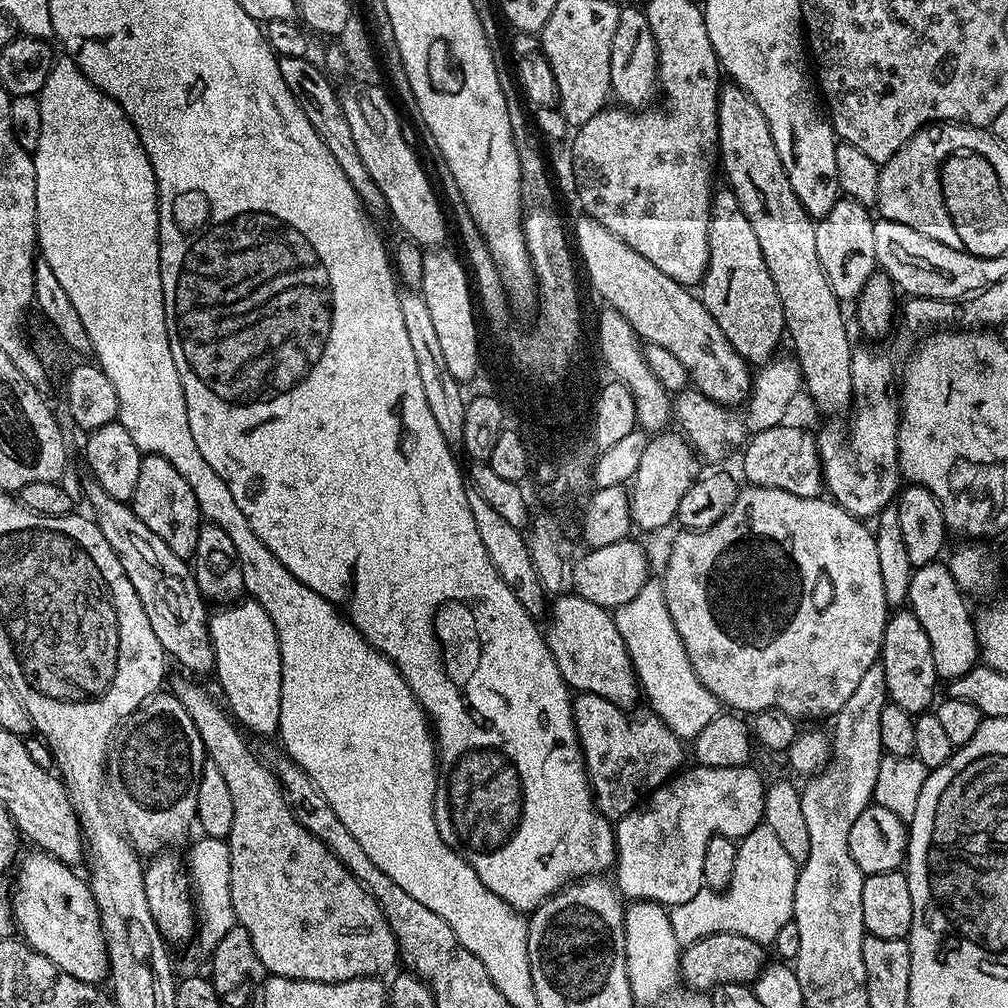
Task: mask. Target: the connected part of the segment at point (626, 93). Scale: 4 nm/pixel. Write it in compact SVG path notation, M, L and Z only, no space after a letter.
M639 7L620 8L618 30L614 30L614 42L610 46L610 82L611 95L616 96L621 105L629 110L643 110L658 96L658 50L650 22Z

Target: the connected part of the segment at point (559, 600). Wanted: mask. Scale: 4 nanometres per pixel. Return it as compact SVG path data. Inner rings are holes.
M560 594L551 601L548 616L548 628L546 624L546 639L550 654L554 654L554 662L558 664L558 670L562 678L568 683L569 689L583 694L589 692L595 696L606 698L614 702L622 709L628 710L636 699L641 699L640 681L636 679L636 671L632 665L630 654L626 650L626 642L622 634L618 634L616 617L609 609L594 605L586 599L575 594Z

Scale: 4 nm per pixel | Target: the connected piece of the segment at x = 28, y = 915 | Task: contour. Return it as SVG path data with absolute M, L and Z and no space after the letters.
M32 850L32 853L23 860L24 857L15 869L17 872L16 880L14 876L12 893L12 918L16 921L19 935L24 943L30 945L38 954L50 958L54 966L58 966L63 972L82 982L99 985L100 980L107 981L110 976L108 941L104 939L104 930L100 925L100 911L92 897L89 881L83 875L80 877L75 867L55 860L47 852Z

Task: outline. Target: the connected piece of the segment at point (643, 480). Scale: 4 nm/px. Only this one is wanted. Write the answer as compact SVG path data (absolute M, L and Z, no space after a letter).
M668 430L653 435L647 441L638 470L630 481L628 509L632 512L633 525L644 532L656 532L668 523L671 525L676 519L682 494L686 494L686 490L690 490L692 483L701 475L700 466L702 460L696 449L679 431Z

